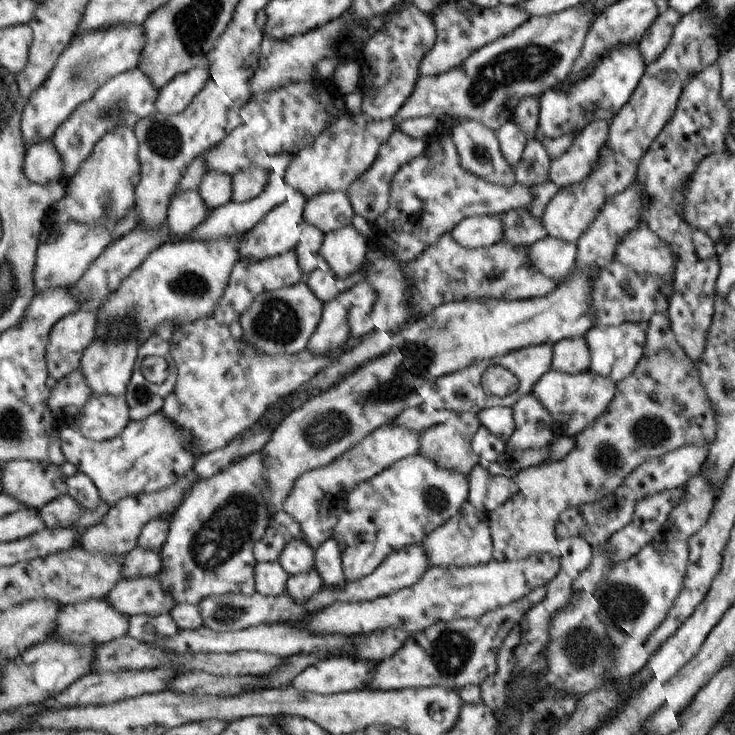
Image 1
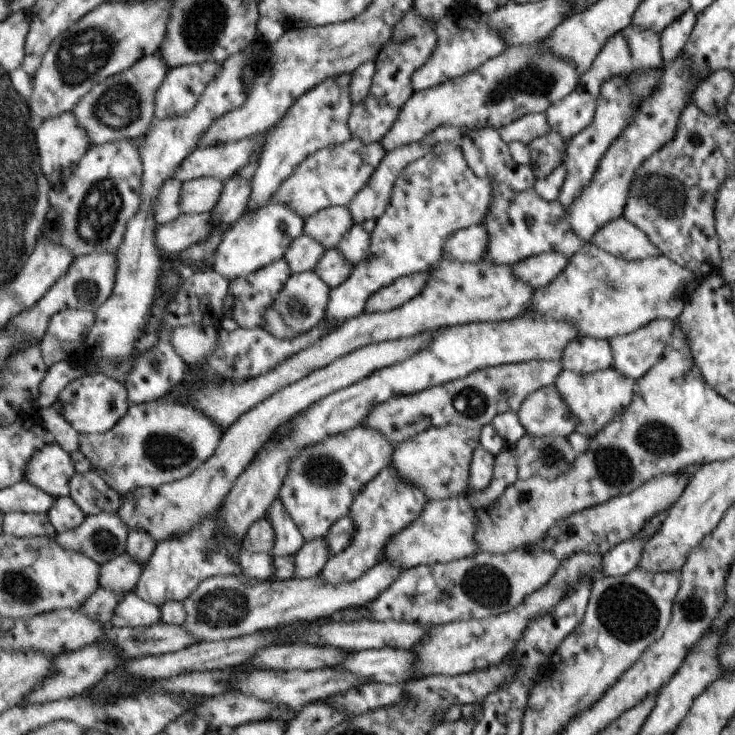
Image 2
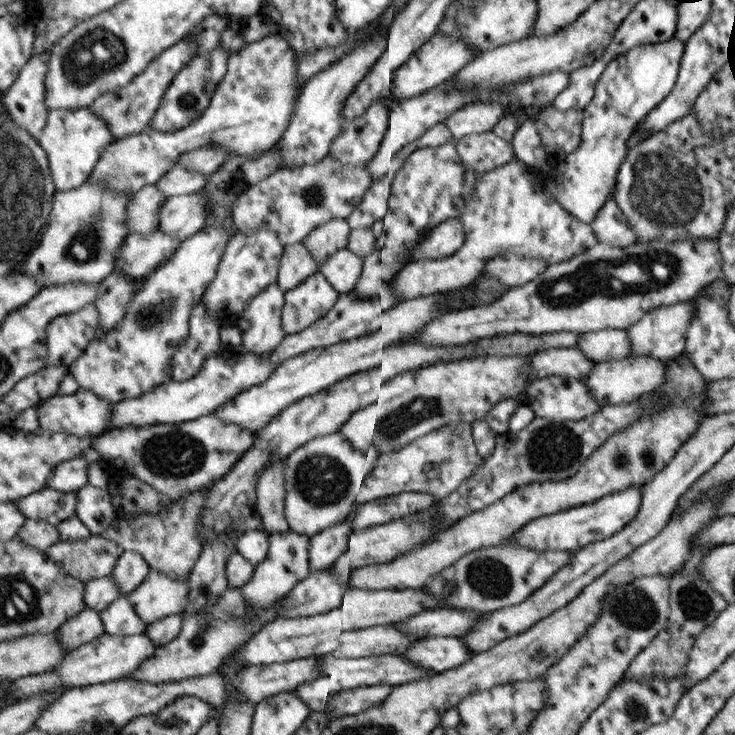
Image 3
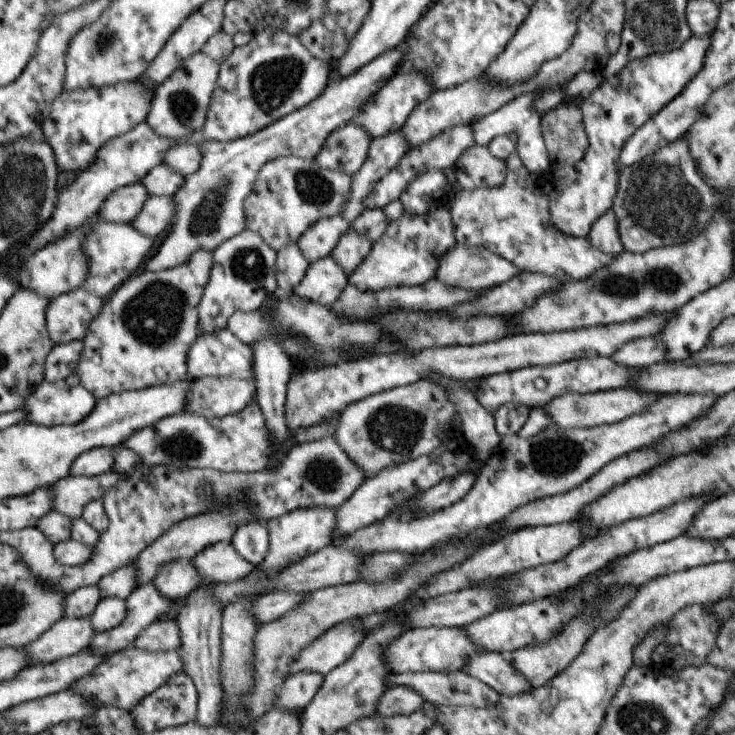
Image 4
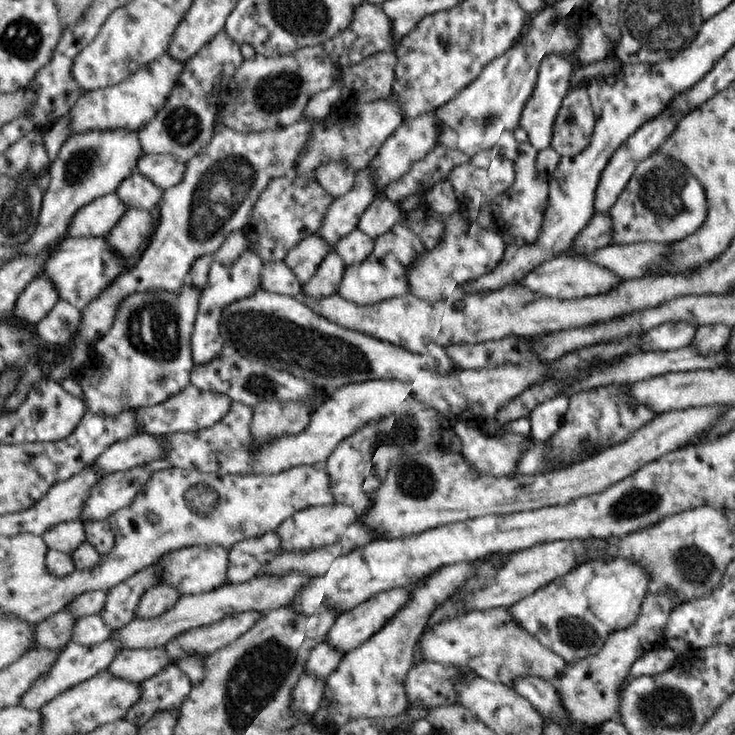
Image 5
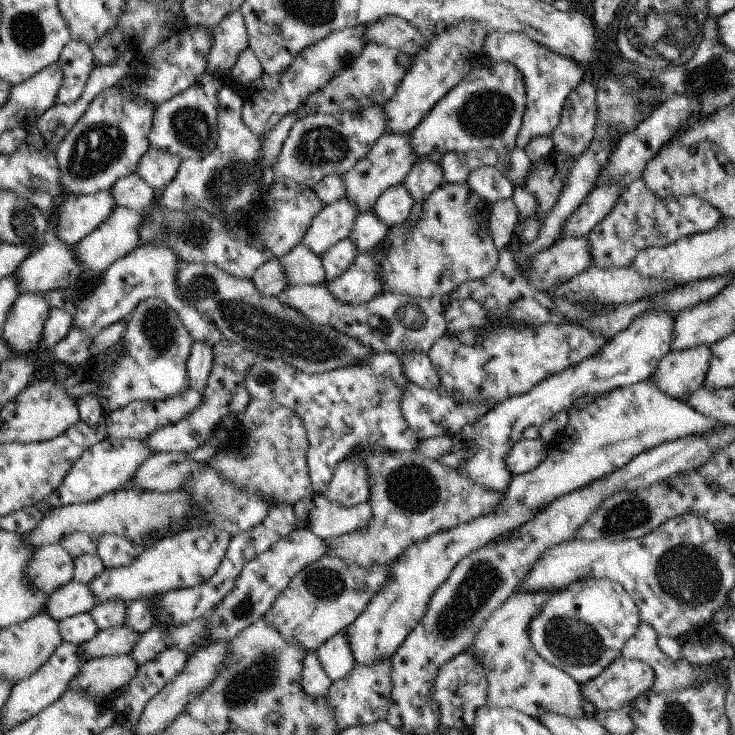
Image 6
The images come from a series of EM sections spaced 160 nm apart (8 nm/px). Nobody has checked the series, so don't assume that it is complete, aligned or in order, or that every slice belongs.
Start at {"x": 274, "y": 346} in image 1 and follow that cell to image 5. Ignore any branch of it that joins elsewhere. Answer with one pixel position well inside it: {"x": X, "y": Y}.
{"x": 326, "y": 282}

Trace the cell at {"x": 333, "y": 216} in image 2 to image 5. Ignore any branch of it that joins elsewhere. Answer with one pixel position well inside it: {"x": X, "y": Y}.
{"x": 305, "y": 260}

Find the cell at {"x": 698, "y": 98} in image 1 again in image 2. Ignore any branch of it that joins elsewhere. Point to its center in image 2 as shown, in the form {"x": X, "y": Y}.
{"x": 671, "y": 199}

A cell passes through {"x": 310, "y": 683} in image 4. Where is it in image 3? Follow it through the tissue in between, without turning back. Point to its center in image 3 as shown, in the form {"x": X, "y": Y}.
{"x": 279, "y": 718}

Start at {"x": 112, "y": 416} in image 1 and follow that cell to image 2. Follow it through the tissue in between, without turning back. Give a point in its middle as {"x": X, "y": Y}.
{"x": 94, "y": 404}

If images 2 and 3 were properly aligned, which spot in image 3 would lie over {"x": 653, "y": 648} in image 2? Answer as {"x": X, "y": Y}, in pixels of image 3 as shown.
{"x": 654, "y": 640}

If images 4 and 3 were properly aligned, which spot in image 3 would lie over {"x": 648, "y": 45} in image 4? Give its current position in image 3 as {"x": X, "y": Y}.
{"x": 649, "y": 37}

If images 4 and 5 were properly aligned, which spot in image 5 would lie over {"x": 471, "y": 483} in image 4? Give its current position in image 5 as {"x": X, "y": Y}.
{"x": 474, "y": 475}

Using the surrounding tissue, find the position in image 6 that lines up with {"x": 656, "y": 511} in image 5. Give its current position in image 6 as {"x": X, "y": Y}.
{"x": 653, "y": 519}

